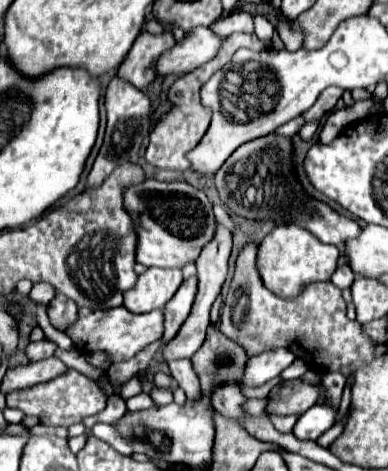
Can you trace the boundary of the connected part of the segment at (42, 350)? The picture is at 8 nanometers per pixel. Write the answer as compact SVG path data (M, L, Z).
M52 340L30 342L30 344L28 344L28 348L26 348L26 356L28 356L30 360L42 360L42 358L52 356L56 348L58 348L58 346L56 346L56 342L52 342Z

